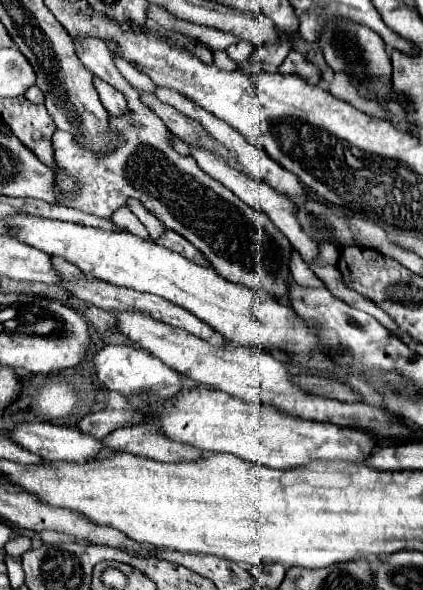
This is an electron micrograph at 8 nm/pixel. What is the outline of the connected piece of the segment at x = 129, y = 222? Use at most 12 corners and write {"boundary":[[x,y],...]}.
{"boundary":[[129,209],[113,215],[121,229],[149,239],[147,229]]}

